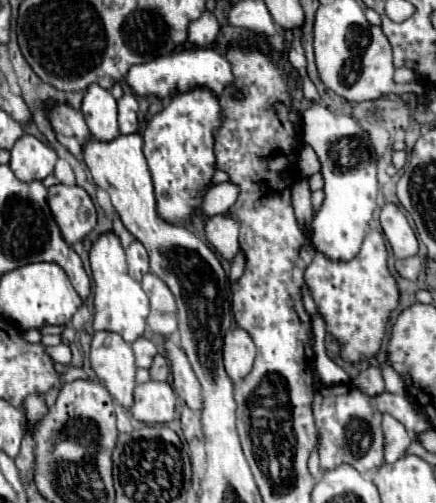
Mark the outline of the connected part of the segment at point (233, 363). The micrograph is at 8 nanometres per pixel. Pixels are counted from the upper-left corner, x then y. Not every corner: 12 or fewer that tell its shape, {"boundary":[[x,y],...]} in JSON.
{"boundary":[[241,327],[227,331],[223,363],[233,383],[251,373],[255,345]]}

